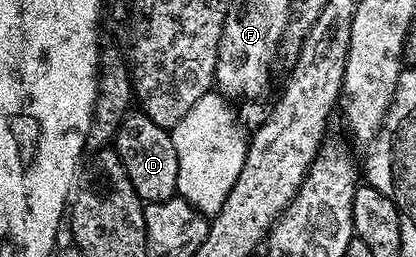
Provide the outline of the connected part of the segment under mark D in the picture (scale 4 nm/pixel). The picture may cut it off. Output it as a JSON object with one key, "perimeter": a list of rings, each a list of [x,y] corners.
{"perimeter":[[[129,113],[116,134],[114,149],[119,153],[122,165],[126,165],[126,173],[130,173],[130,181],[138,197],[145,204],[164,203],[177,198],[178,149],[174,149],[169,128],[154,125],[154,121],[143,113]]]}

